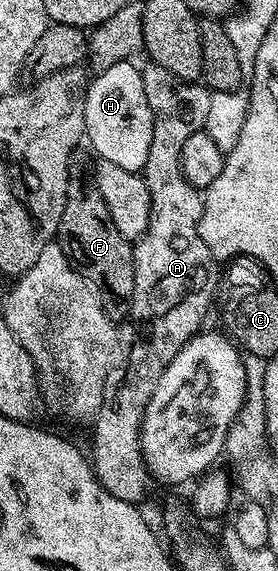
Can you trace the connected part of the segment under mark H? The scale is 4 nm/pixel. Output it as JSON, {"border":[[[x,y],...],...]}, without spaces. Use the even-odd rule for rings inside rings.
{"border":[[[129,59],[120,61],[89,81],[85,89],[85,139],[99,152],[97,155],[112,162],[112,166],[141,173],[144,162],[148,162],[148,146],[152,146],[154,115],[152,106],[148,106],[148,94],[144,94],[139,65],[132,63]]]}

